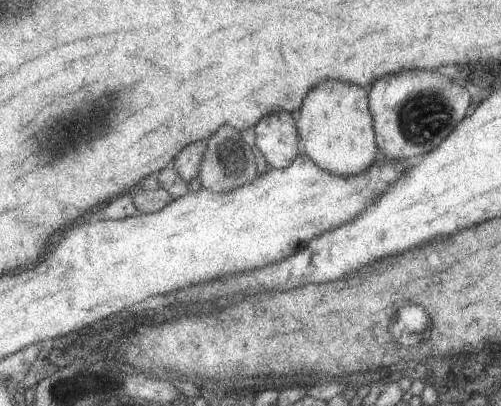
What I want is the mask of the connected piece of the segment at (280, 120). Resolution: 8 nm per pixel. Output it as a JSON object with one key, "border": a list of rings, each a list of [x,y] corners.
{"border":[[[292,111],[272,113],[257,125],[256,145],[264,151],[269,166],[287,168],[300,157],[301,137],[299,115]]]}

